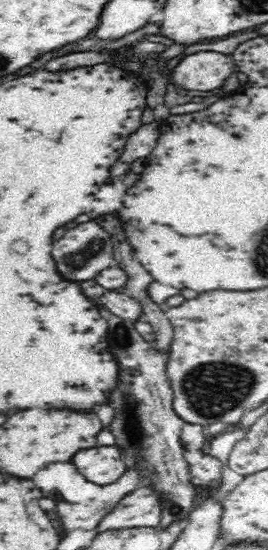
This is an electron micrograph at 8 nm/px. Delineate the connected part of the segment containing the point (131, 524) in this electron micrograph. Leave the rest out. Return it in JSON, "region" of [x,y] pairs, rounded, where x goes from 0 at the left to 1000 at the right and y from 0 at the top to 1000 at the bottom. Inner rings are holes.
{"region":[[[522,884],[429,916],[362,956],[362,967],[481,960],[582,960],[601,947],[604,911],[571,884]]]}

